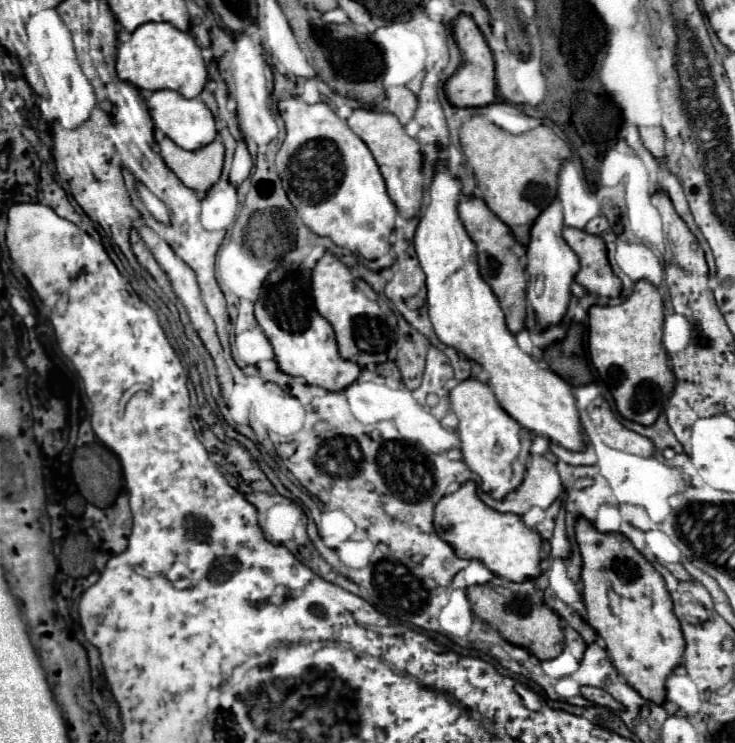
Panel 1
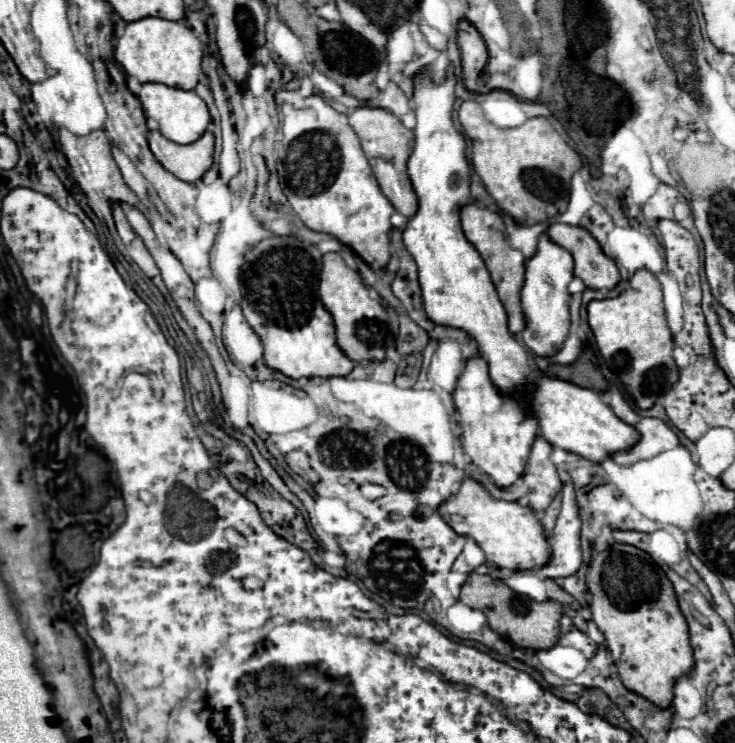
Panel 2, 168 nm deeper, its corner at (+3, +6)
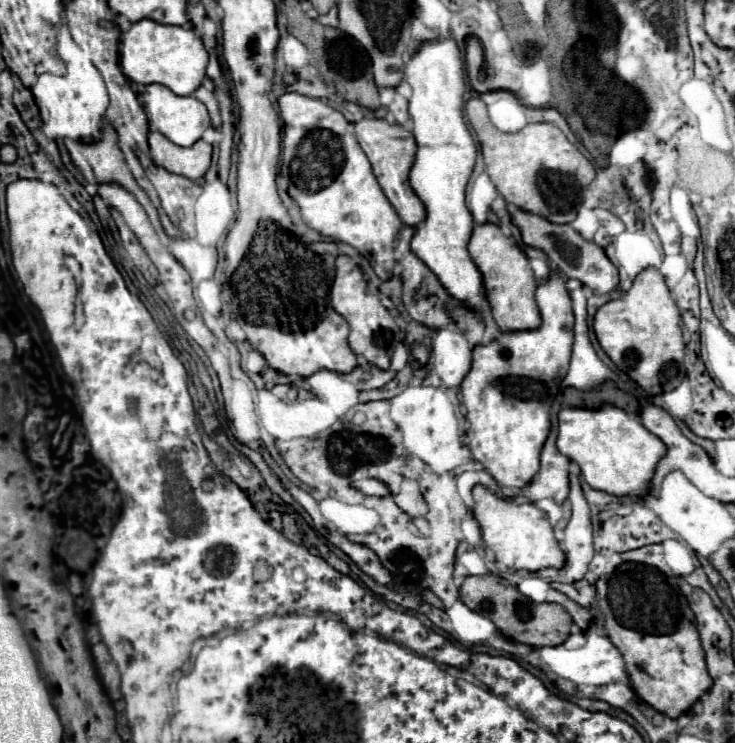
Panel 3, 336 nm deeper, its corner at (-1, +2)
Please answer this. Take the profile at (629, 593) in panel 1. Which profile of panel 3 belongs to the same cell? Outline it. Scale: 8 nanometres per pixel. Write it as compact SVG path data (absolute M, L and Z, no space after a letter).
M624 562L622 566L616 568L614 574L602 576L596 584L596 600L598 608L604 614L604 626L608 638L614 642L614 646L620 650L626 662L626 672L630 676L634 692L648 704L652 704L658 712L678 718L682 714L688 714L692 706L702 698L712 688L712 678L706 668L704 660L704 650L700 644L700 636L696 630L696 624L688 620L688 610L690 606L684 606L688 602L684 594L680 592L678 584L670 578L666 578L660 570L652 566L642 566L642 564L632 564Z

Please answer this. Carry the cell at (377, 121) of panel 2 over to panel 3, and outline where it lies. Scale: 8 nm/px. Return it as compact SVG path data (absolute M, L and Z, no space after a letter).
M362 118L354 126L356 126L358 144L362 146L364 154L368 156L380 188L384 190L386 198L390 200L390 204L394 206L394 210L398 212L402 222L406 226L420 224L426 218L426 210L408 182L408 172L410 172L410 168L414 164L414 156L416 156L416 142L414 142L412 132L408 132L406 128L402 128L398 124L390 124L384 118Z

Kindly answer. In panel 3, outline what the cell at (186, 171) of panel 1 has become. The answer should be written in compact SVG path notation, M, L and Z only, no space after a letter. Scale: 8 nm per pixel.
M150 132L148 144L150 144L150 158L156 166L162 166L168 172L186 176L190 180L202 178L210 166L212 146L204 140L198 140L192 146L182 148L172 144L160 132Z

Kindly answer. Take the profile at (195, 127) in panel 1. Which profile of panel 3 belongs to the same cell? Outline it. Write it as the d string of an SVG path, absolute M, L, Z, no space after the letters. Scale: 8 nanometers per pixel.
M148 84L138 98L148 114L150 130L162 132L170 142L178 146L192 146L196 140L202 138L202 132L210 126L206 106L194 96L176 96L172 90L168 90L162 84Z

